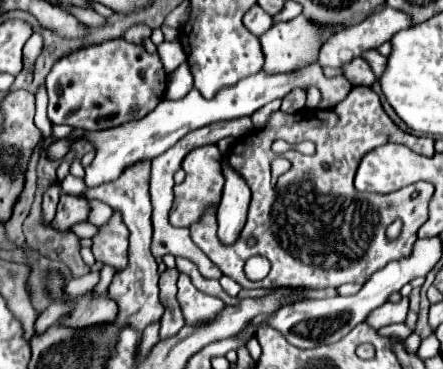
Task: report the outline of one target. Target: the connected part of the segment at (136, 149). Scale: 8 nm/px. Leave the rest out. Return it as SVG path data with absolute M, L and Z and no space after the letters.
M319 65L313 67L305 67L303 71L295 71L295 73L283 73L283 75L265 75L265 73L257 73L251 77L241 79L239 83L231 85L231 87L223 87L213 99L205 99L201 97L201 93L197 89L191 89L183 99L177 101L169 101L163 99L147 117L143 117L141 121L131 121L125 123L121 127L109 129L109 131L85 131L85 141L93 143L97 155L93 159L93 163L89 167L85 167L85 183L89 187L107 183L117 179L123 169L127 165L133 165L141 159L153 159L157 155L161 155L163 151L167 151L173 143L177 143L185 133L217 123L217 121L231 121L231 119L239 119L245 115L253 115L257 109L261 109L265 103L273 101L273 99L283 99L285 93L289 93L289 89L295 87L309 87L309 85L317 85L321 89L321 105L319 107L333 107L339 101L343 101L349 93L349 85L347 79L343 77L325 77L323 69Z

